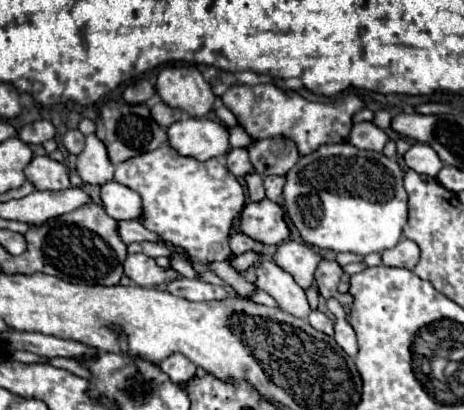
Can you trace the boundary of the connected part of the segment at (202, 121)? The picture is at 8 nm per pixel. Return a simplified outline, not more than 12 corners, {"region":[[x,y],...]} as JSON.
{"region":[[209,118],[167,128],[183,156],[209,160],[229,150],[229,132]]}

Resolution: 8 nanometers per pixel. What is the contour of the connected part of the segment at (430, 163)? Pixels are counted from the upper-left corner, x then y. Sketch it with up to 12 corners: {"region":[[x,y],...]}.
{"region":[[415,142],[403,158],[417,174],[435,178],[443,162],[427,144]]}

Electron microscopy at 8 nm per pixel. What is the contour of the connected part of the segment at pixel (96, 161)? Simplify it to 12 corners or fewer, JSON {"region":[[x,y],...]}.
{"region":[[89,134],[77,156],[85,184],[113,180],[103,142]]}

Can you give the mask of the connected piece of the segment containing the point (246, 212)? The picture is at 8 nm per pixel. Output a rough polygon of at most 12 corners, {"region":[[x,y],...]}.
{"region":[[269,198],[247,202],[239,228],[261,244],[289,238],[283,208]]}

